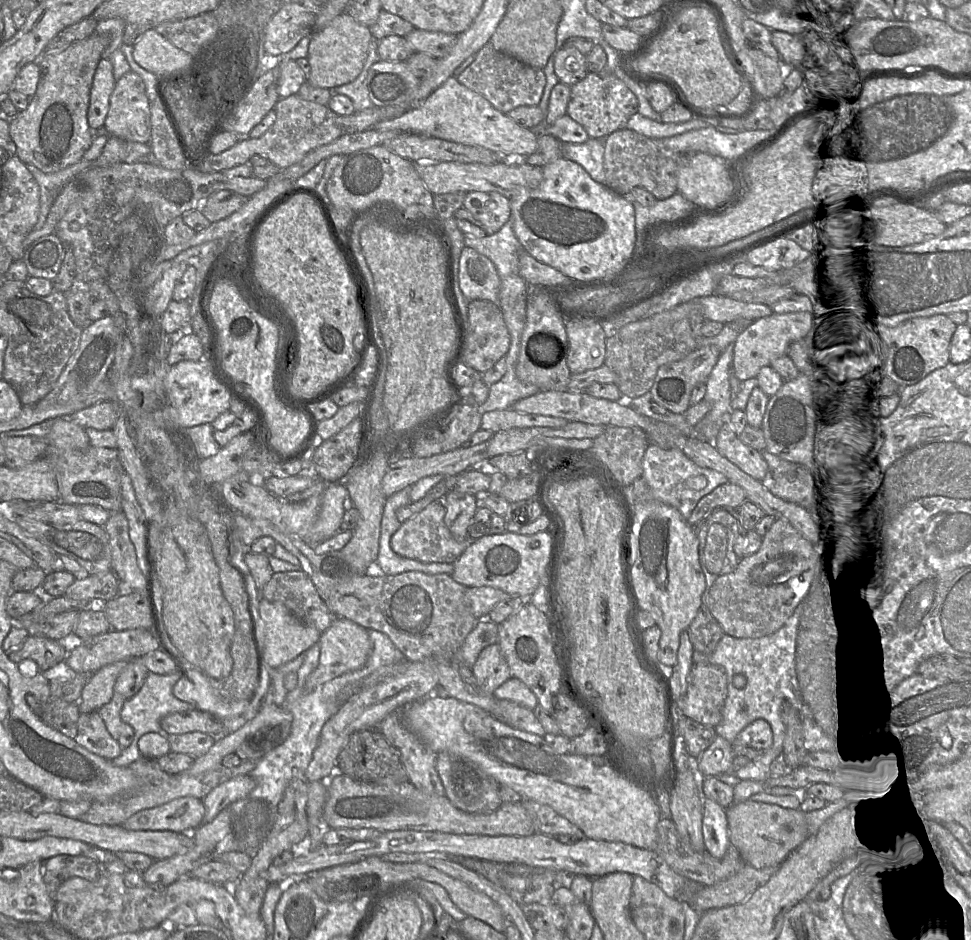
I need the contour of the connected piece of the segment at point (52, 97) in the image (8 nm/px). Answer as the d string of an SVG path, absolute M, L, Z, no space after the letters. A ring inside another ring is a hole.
M93 33L89 37L71 44L56 54L44 54L39 59L42 75L35 95L29 100L28 107L8 120L9 133L16 145L16 155L26 165L32 165L44 173L55 173L79 162L92 143L87 112L90 90L97 65L104 57L104 51L110 43L106 34Z

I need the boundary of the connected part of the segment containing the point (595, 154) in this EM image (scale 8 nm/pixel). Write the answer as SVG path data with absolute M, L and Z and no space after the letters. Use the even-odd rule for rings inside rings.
M590 138L583 144L562 143L562 157L579 164L596 182L605 185L605 139Z

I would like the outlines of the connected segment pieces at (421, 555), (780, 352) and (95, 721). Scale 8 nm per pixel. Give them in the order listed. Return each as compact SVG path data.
M436 501L403 522L391 538L393 551L401 557L421 562L453 564L470 545L471 540L458 541L453 537L444 522L445 512L442 501Z
M772 313L750 323L734 342L732 369L735 376L742 382L756 378L761 368L770 366L772 361L786 355L789 346L795 343L807 322L806 316Z
M97 711L80 713L75 741L90 752L107 760L118 757L123 748L114 739Z

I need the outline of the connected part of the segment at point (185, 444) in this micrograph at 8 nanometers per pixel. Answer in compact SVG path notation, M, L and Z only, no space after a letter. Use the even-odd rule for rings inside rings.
M211 424L169 429L173 443L179 452L188 459L206 459L220 451L221 447L214 439L213 433Z

